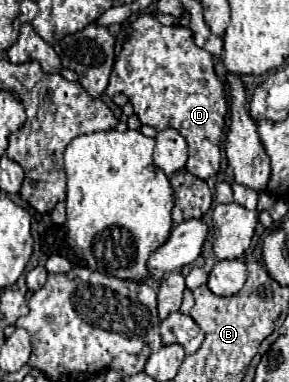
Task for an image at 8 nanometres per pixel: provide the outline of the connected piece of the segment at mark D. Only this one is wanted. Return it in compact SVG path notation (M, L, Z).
M139 16L127 26L127 34L129 40L121 46L105 94L127 94L139 120L159 132L165 128L179 130L189 144L185 168L203 180L215 176L221 160L219 146L227 116L227 100L223 82L213 68L213 56L197 48L191 28L165 26L157 18Z

